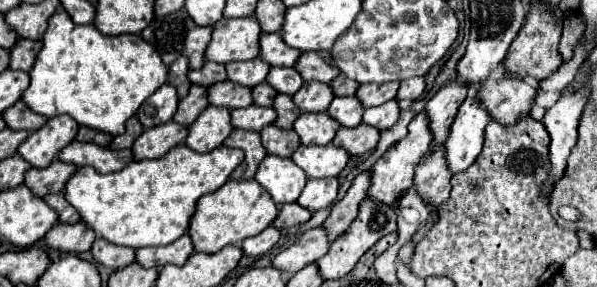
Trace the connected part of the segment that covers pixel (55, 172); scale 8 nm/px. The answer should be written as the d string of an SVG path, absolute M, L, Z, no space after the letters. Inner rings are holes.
M51 162L51 166L47 168L29 168L27 176L25 176L25 186L29 190L33 190L35 196L43 198L47 194L55 194L55 192L63 192L69 176L75 172L73 164L65 164L65 162Z

